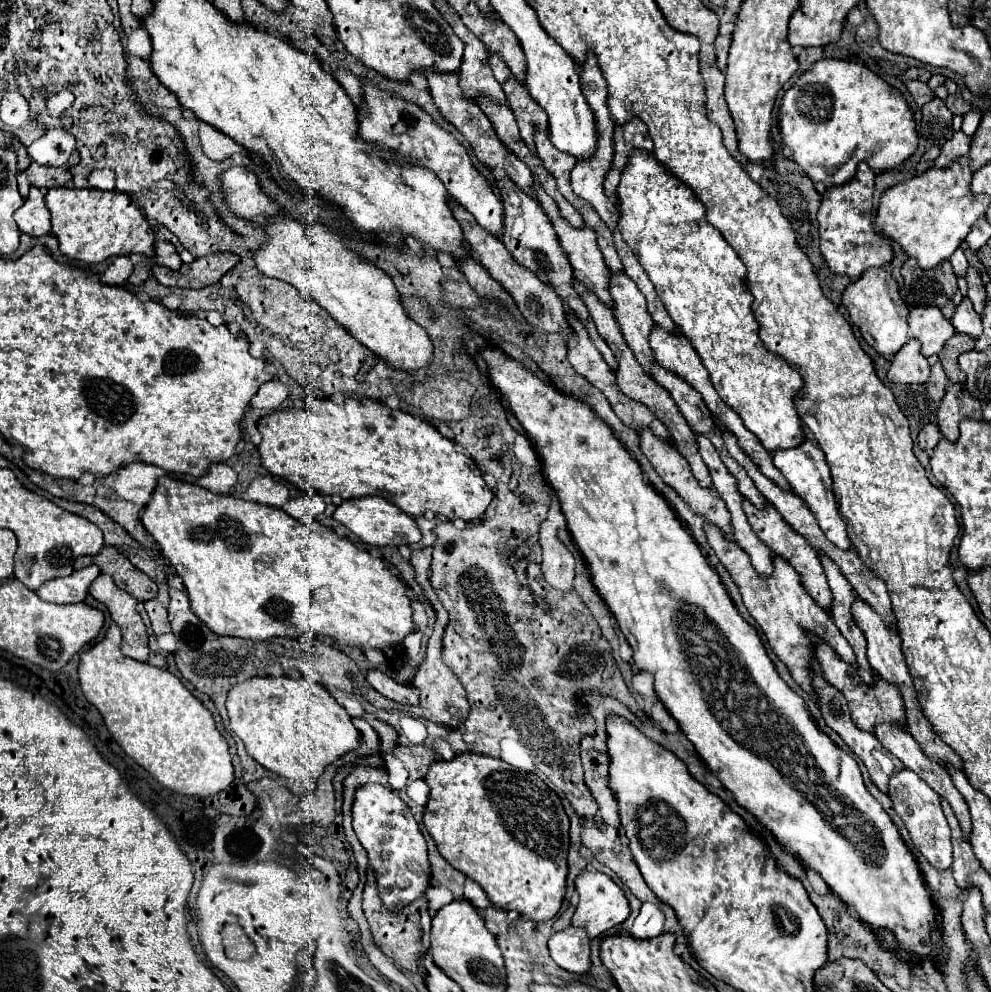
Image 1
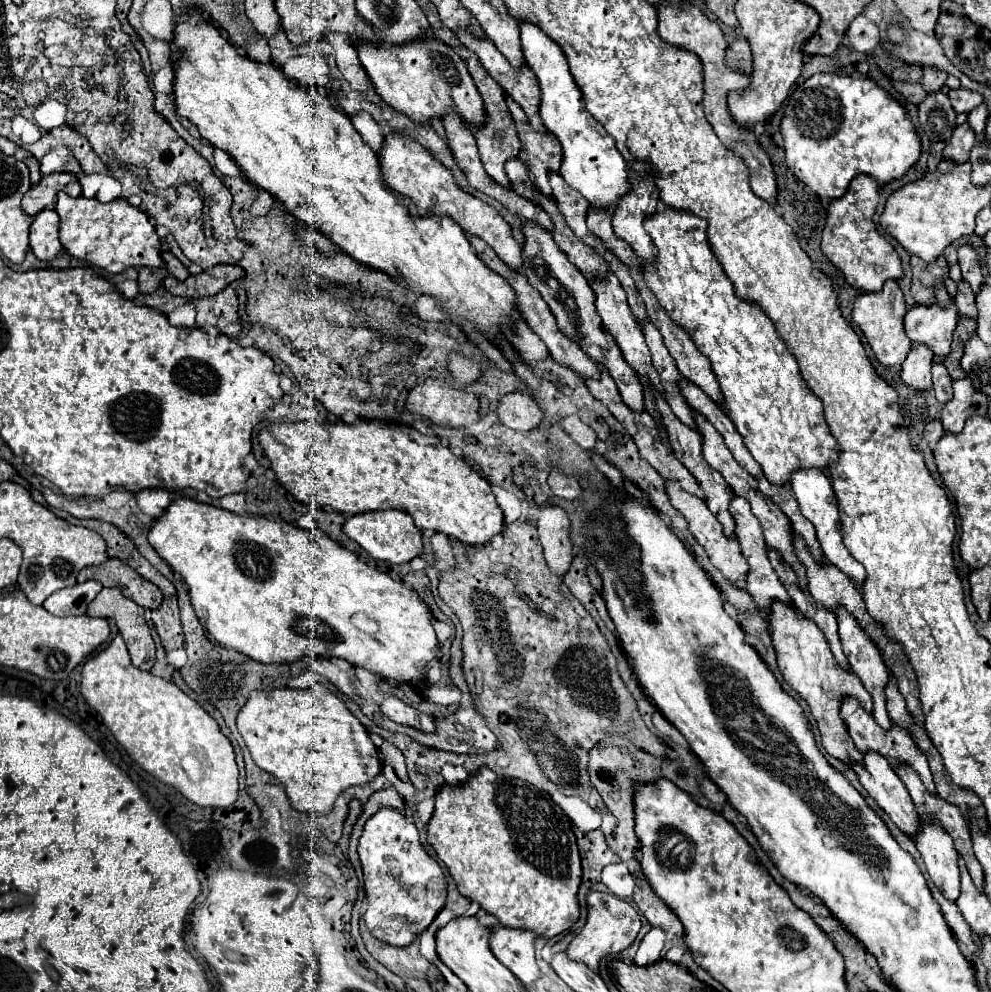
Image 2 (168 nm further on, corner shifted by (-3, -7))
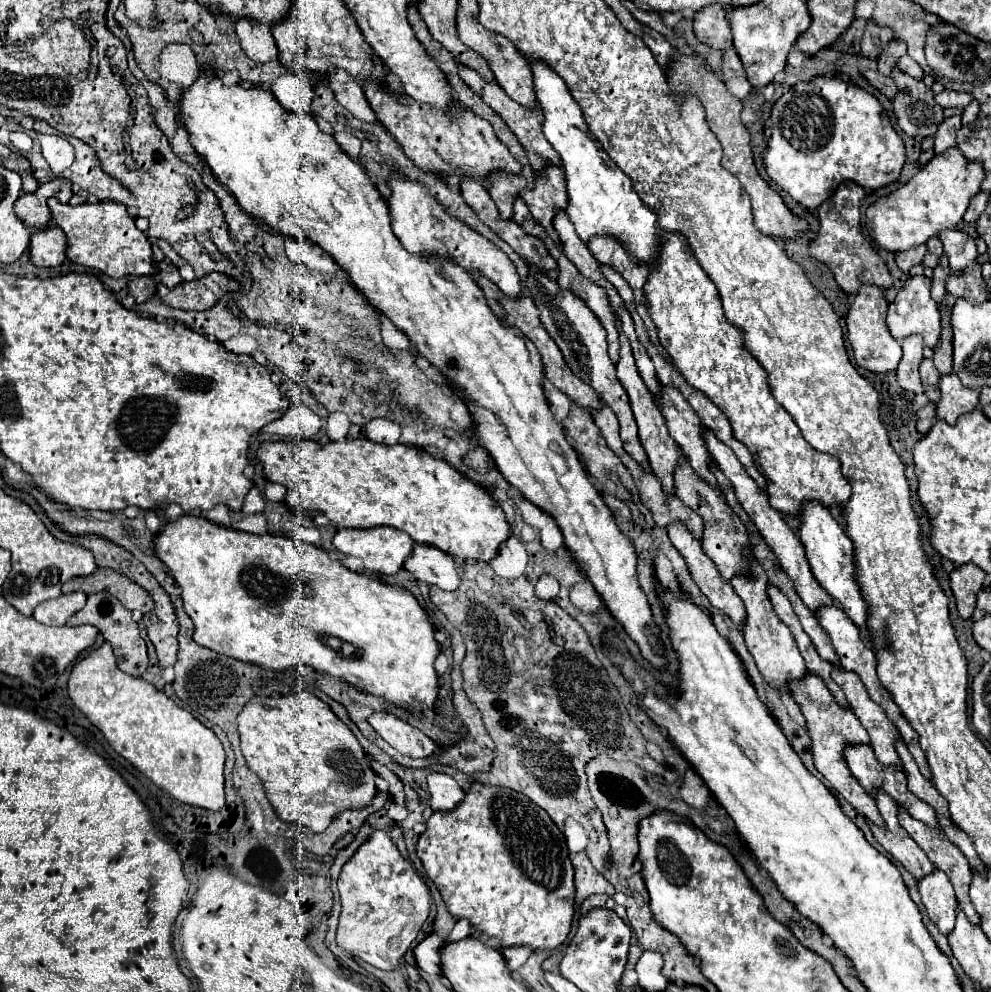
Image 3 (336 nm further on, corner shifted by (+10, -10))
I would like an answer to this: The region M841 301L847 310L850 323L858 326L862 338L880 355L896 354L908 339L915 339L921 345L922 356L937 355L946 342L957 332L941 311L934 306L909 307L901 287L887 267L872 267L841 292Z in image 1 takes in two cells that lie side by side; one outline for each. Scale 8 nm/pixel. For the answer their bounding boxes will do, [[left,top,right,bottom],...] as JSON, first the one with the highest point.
[[841,267,911,355],[908,306,957,356]]

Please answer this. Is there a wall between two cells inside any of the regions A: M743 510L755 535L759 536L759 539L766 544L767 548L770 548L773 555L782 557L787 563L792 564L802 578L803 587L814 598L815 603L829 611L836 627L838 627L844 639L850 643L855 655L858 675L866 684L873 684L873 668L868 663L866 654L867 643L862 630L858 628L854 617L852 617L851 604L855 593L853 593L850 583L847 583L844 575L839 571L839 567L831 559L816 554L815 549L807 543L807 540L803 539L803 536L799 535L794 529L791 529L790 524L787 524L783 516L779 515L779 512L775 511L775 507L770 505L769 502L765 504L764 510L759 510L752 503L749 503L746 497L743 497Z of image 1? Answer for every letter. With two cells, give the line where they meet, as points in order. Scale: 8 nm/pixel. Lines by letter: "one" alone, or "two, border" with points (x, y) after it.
A: two, border (821, 557), (819, 562), (830, 590), (829, 610)

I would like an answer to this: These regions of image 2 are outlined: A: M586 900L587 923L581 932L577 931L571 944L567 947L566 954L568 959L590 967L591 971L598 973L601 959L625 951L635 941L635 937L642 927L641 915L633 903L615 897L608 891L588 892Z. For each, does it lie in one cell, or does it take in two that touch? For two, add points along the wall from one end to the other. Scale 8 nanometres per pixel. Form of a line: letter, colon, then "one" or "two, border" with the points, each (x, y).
A: one

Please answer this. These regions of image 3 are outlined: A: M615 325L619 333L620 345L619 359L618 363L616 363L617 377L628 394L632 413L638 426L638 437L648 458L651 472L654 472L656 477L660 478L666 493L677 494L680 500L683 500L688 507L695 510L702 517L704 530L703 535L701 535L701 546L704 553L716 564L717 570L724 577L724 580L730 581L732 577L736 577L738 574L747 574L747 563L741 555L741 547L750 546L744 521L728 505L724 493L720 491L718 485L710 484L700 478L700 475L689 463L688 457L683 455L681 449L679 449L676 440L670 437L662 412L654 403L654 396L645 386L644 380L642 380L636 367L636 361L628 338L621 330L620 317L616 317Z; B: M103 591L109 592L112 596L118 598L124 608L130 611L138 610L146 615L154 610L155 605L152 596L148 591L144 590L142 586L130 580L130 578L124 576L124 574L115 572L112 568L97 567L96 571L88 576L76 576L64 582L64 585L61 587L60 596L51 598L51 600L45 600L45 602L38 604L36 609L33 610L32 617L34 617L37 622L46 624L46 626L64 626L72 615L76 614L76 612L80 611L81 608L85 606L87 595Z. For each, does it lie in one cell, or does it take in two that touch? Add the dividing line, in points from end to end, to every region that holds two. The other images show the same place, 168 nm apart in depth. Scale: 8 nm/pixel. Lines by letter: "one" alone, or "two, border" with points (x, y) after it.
A: two, border (683, 455), (672, 470), (675, 492)
B: two, border (61, 593), (80, 590), (86, 595)

